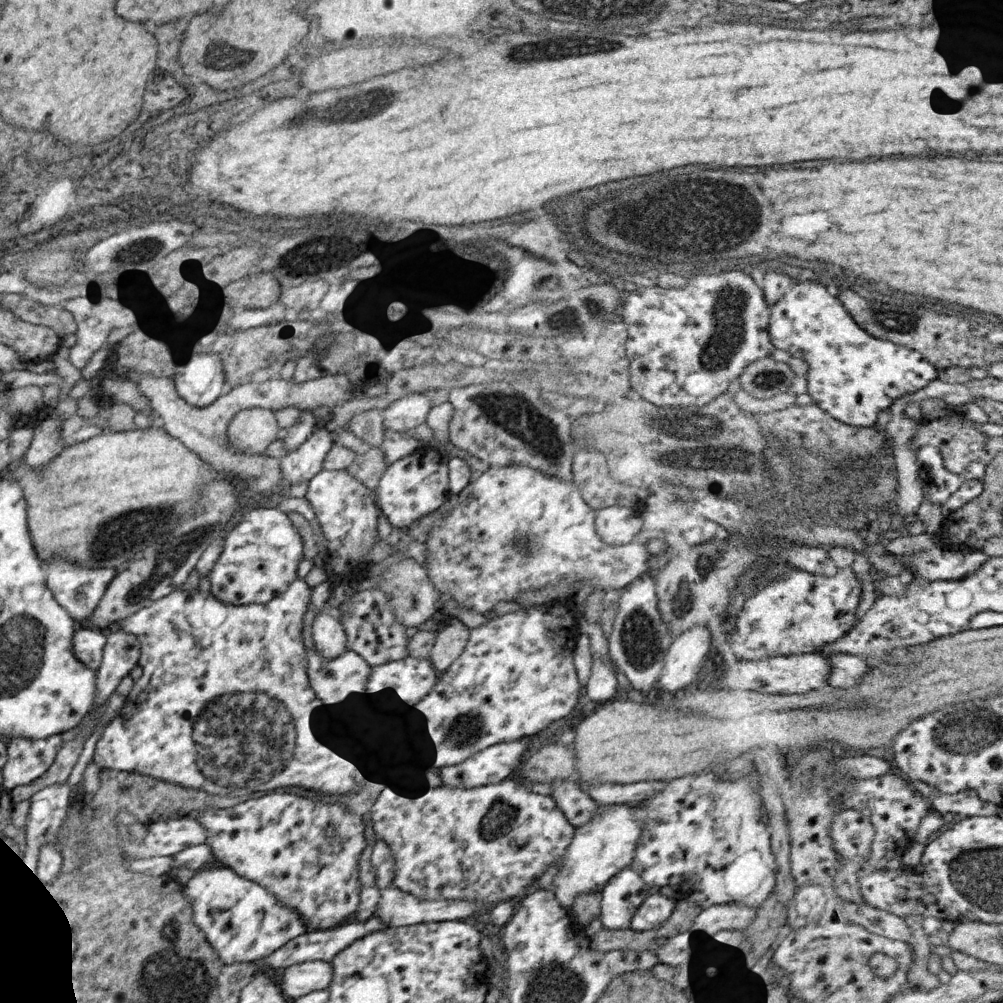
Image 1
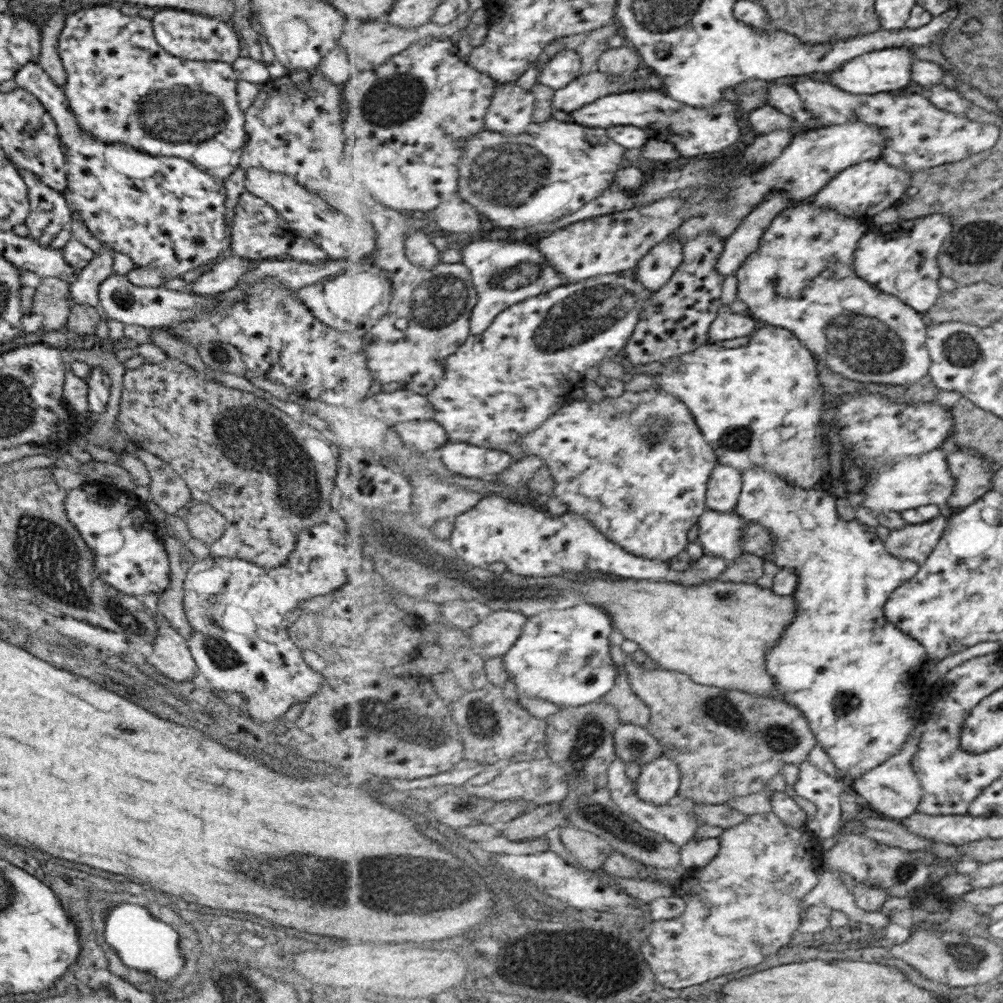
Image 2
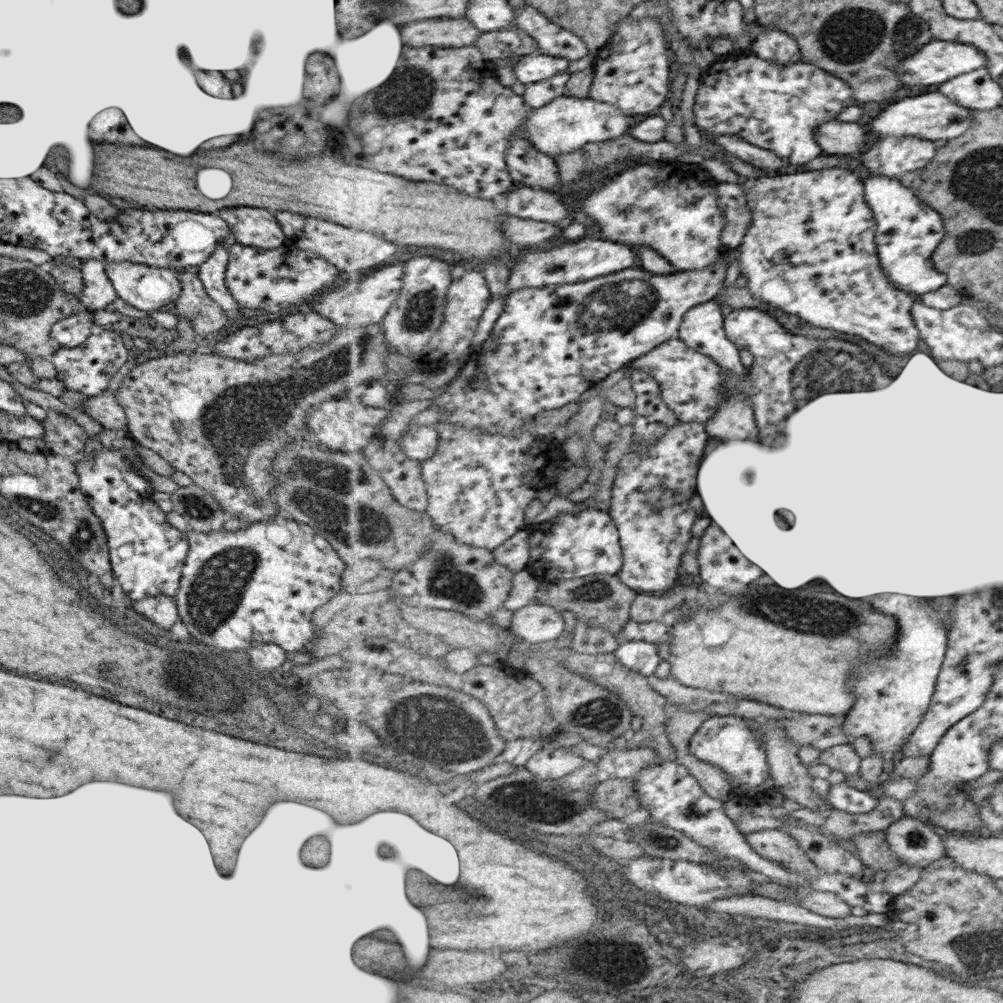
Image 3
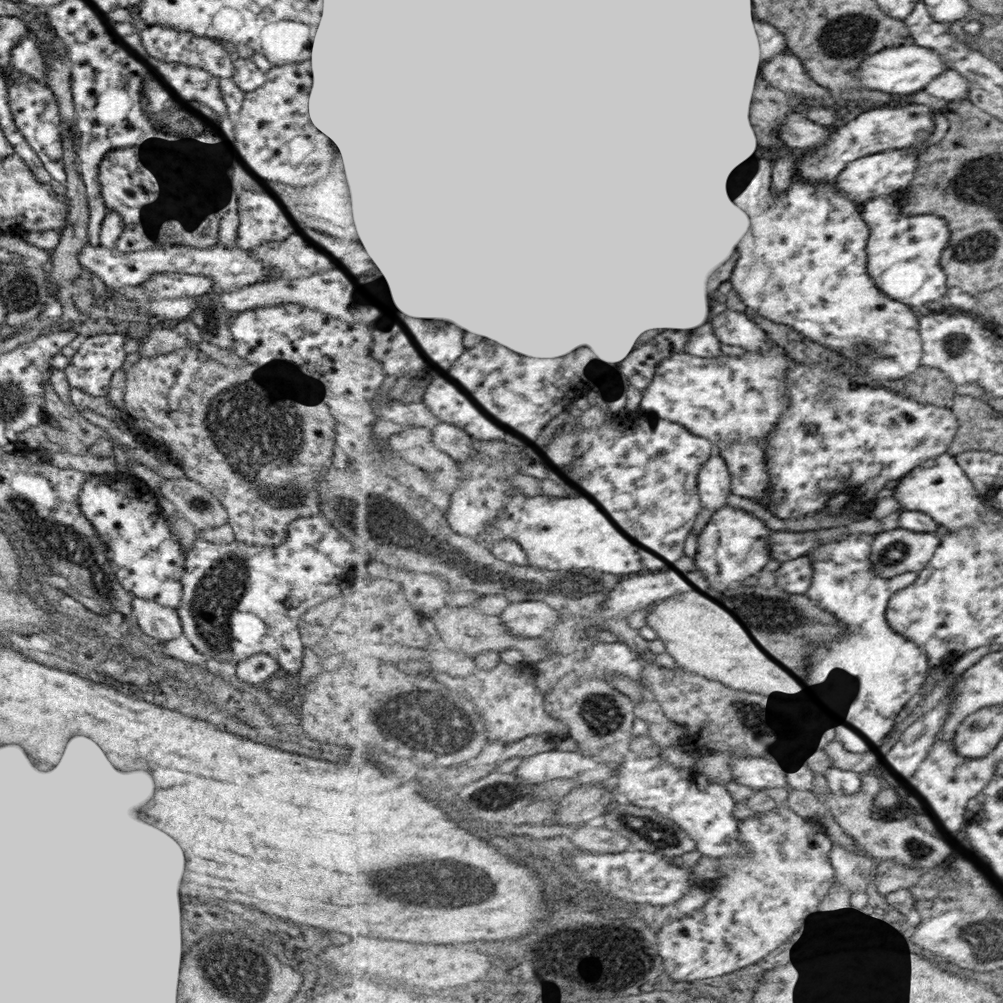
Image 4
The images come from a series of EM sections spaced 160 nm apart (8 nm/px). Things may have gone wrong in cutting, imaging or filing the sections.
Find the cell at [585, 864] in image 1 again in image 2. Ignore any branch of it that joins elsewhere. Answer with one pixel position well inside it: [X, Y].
[694, 132]

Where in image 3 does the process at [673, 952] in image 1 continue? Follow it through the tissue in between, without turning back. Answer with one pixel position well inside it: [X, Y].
[491, 12]

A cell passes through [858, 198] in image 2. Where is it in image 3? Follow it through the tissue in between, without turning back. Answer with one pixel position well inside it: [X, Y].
[892, 159]

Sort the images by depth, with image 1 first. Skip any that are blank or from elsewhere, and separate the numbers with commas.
1, 3, 4, 2

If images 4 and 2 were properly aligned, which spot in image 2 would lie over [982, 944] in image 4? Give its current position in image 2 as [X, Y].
[969, 958]

